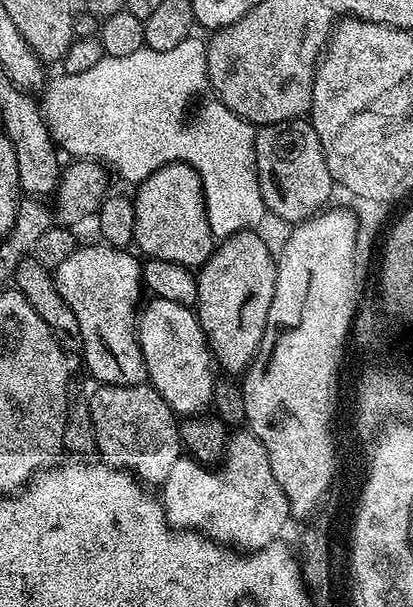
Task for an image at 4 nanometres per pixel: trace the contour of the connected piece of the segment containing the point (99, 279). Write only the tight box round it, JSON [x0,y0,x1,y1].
[54,243,148,385]

